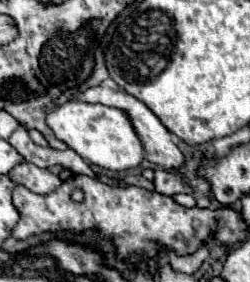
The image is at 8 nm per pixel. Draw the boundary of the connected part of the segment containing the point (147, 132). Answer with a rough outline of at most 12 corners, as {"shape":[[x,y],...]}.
{"shape":[[96,85],[78,93],[86,103],[122,109],[146,159],[176,169],[184,155],[170,131],[126,91]]}

